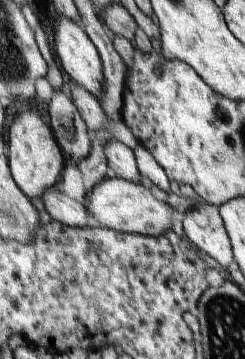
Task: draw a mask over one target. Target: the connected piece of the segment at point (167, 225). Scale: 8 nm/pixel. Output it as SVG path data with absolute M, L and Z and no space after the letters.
M116 176L106 177L103 182L98 182L92 188L92 192L85 195L83 199L91 218L100 227L125 233L148 233L150 236L159 236L164 234L164 230L172 228L172 218L174 218L172 206L154 198L152 192L142 183L130 182Z

